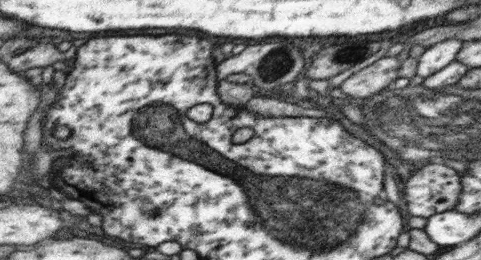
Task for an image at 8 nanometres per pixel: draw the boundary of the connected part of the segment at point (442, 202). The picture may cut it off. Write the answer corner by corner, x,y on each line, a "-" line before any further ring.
431,162
405,182
401,205
406,215
429,218
431,214
453,210
461,189
457,171
444,163

